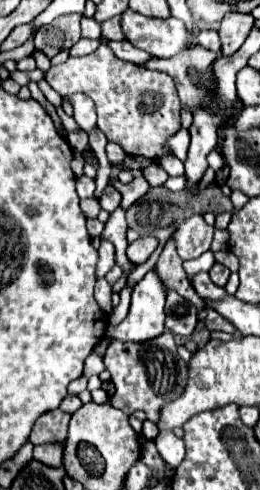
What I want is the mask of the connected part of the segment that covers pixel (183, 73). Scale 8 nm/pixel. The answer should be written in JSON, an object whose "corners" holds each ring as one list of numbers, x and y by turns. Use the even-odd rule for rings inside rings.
{"corners":[[194,42,192,48,174,58,168,60,150,58,148,62,144,62,144,68,168,72,176,82,182,108,194,112,198,108,212,106,214,102,216,80,212,74,212,64,216,62,216,58,218,54]]}

